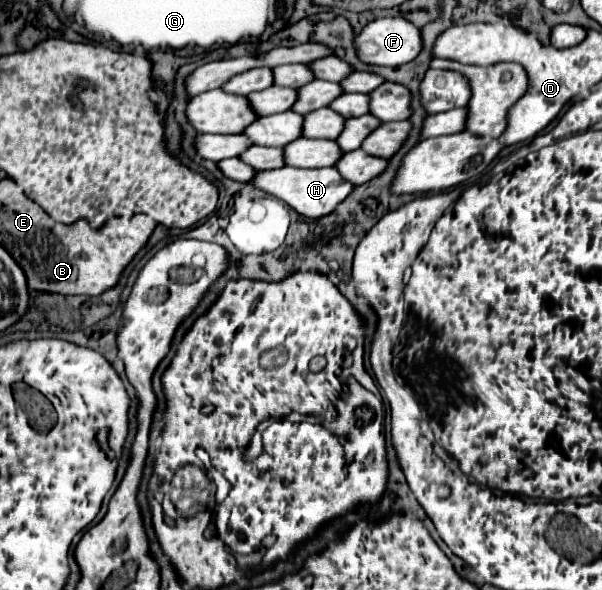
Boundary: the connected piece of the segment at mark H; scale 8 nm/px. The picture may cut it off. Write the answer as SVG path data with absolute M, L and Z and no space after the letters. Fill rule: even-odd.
M280 167L280 169L272 169L272 171L260 171L250 183L260 187L266 193L278 197L280 201L288 203L294 211L298 211L300 215L310 217L310 219L330 215L336 209L336 205L340 205L356 189L356 185L342 179L342 175L334 167L324 167L324 169Z

